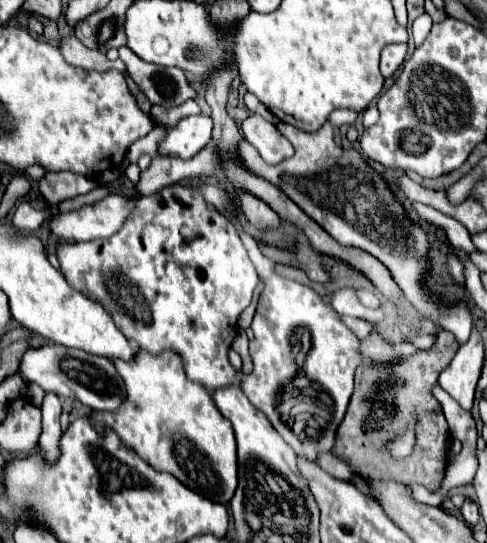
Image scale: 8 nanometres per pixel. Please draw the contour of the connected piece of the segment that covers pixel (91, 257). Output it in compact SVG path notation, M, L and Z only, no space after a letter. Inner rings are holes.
M169 185L163 187L161 191L147 195L147 197L139 197L139 203L135 207L133 219L129 219L129 223L125 223L125 227L121 227L121 231L117 231L115 235L111 235L109 239L93 239L93 241L79 241L79 243L67 243L67 241L57 241L57 259L61 263L61 271L67 279L67 283L83 293L85 297L101 303L105 307L105 311L109 311L109 315L113 315L113 321L117 323L117 327L121 327L123 335L127 335L127 339L131 343L135 343L139 349L145 349L153 355L159 355L163 351L171 351L175 355L181 357L187 379L193 383L203 385L209 393L217 391L217 389L225 389L225 387L241 387L241 371L237 371L231 361L229 361L229 347L237 335L237 317L239 313L251 303L251 295L253 289L259 283L259 275L237 235L237 229L233 227L233 223L229 223L225 217L221 217L219 213L215 213L213 209L207 207L205 199L201 197L201 193L197 191L195 185Z

